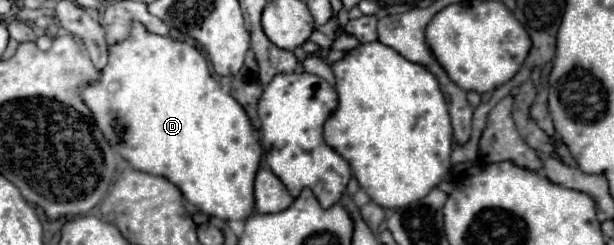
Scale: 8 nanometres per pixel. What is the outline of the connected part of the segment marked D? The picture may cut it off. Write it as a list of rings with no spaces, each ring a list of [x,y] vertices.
[[[132,23],[130,33],[122,43],[108,45],[108,63],[100,71],[98,81],[92,81],[84,87],[82,101],[92,111],[94,123],[102,131],[102,135],[108,139],[110,147],[116,153],[120,153],[134,169],[144,171],[144,173],[152,173],[152,175],[160,175],[160,177],[166,177],[168,181],[176,183],[176,187],[180,187],[186,201],[192,203],[196,209],[200,209],[206,215],[232,221],[232,219],[246,219],[252,213],[252,209],[254,209],[254,175],[256,175],[258,165],[260,165],[262,147],[260,147],[258,139],[254,137],[254,131],[252,131],[252,125],[250,125],[250,119],[248,119],[246,111],[240,107],[240,103],[230,93],[222,91],[222,87],[216,83],[216,79],[212,77],[212,73],[208,69],[208,63],[206,63],[206,59],[204,59],[204,55],[200,53],[198,47],[194,47],[190,43],[184,43],[184,41],[178,41],[174,37],[162,37],[162,35],[150,33],[142,23]]]

